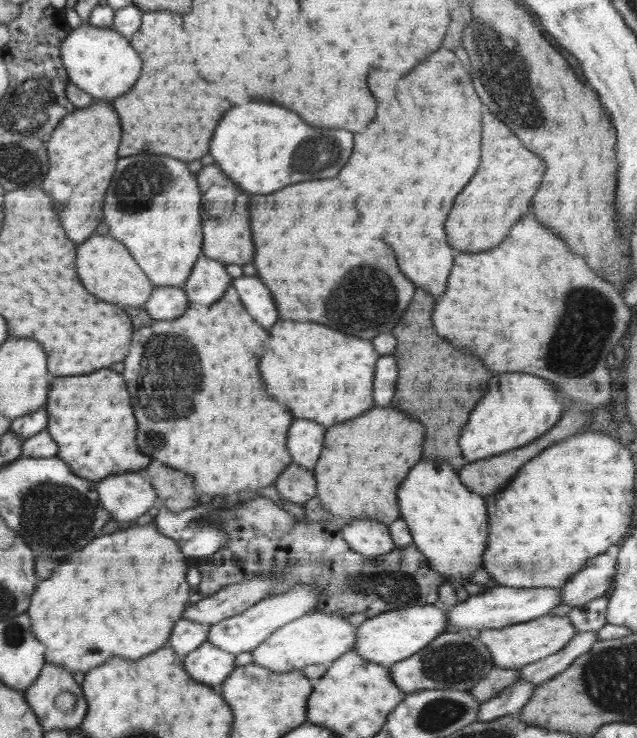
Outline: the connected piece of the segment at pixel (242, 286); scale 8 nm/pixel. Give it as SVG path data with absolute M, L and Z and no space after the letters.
M245 276L232 280L230 286L234 287L240 295L240 301L248 314L262 324L264 328L270 328L278 322L278 310L272 298L272 292L264 286L264 282L258 276Z

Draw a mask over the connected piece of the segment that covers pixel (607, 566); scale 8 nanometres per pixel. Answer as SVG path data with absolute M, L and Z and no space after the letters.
M620 544L612 545L603 553L585 561L585 567L571 576L560 588L560 604L577 607L592 599L608 595L612 588L620 547Z

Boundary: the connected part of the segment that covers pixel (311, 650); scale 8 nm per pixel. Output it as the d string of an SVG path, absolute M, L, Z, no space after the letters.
M312 611L272 632L250 652L252 662L278 673L302 672L311 664L330 664L342 654L352 651L356 644L356 628L348 622L346 615Z

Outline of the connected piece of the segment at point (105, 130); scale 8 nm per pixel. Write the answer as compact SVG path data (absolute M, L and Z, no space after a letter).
M97 99L89 107L77 109L70 116L64 116L58 128L52 132L50 142L46 143L50 172L46 174L46 182L42 182L42 188L54 198L54 202L60 202L60 222L66 230L66 236L76 244L84 242L102 222L104 194L116 170L116 150L120 144L120 136L122 128L116 110L104 100Z

